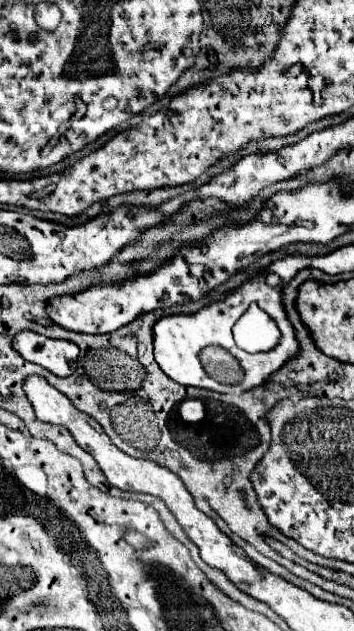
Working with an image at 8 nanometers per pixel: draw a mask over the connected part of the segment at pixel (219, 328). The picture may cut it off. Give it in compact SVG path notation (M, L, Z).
M255 275L255 277L247 279L247 281L243 281L239 287L227 291L227 295L223 299L205 305L197 313L191 313L191 315L167 315L167 317L161 317L153 325L153 347L155 347L153 353L155 353L155 361L157 361L157 365L161 367L161 371L167 377L171 377L173 381L177 381L181 385L193 385L193 387L203 387L203 389L215 391L215 379L211 379L203 371L201 361L199 361L199 351L203 347L207 347L207 345L221 345L231 355L235 355L235 359L239 361L239 347L233 341L231 327L235 325L235 317L241 317L249 303L257 303L261 309L265 309L269 313L269 317L279 325L279 329L293 329L291 323L285 317L281 299L277 299L277 301L275 299L273 301L251 301L247 297L247 293L243 293L245 289L253 287L251 283L261 283L261 281L255 281L257 277L263 277L263 275Z

